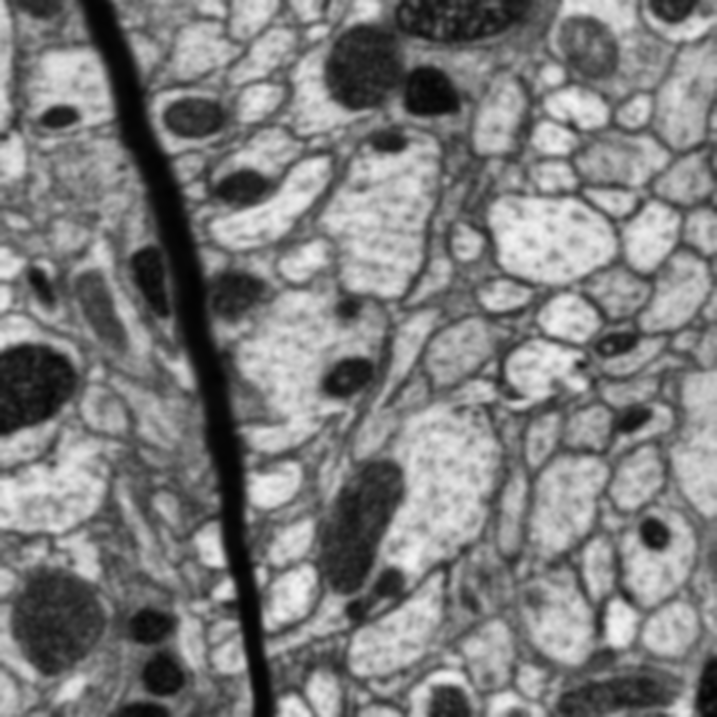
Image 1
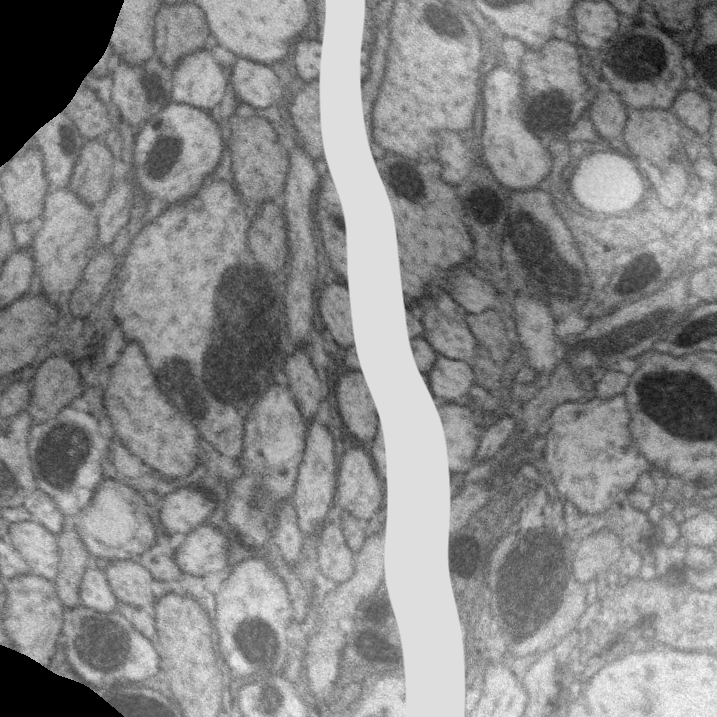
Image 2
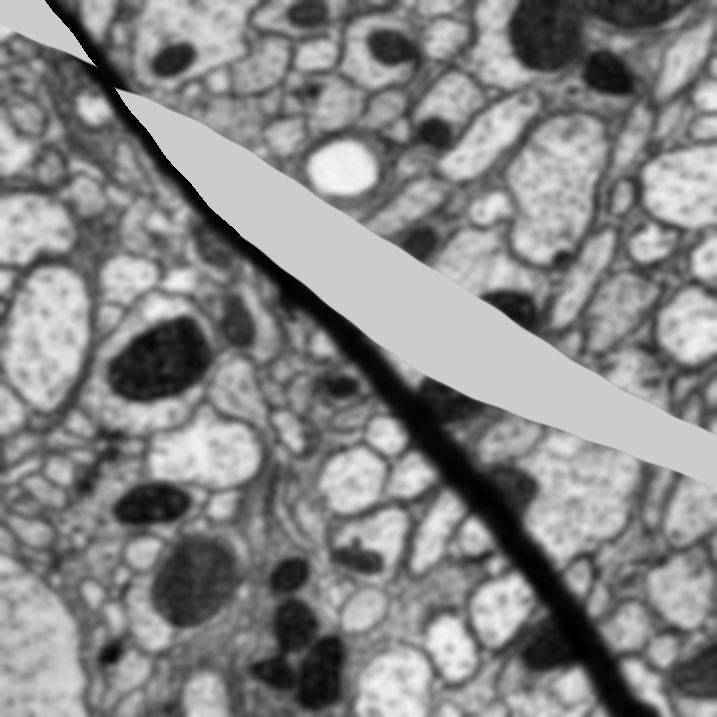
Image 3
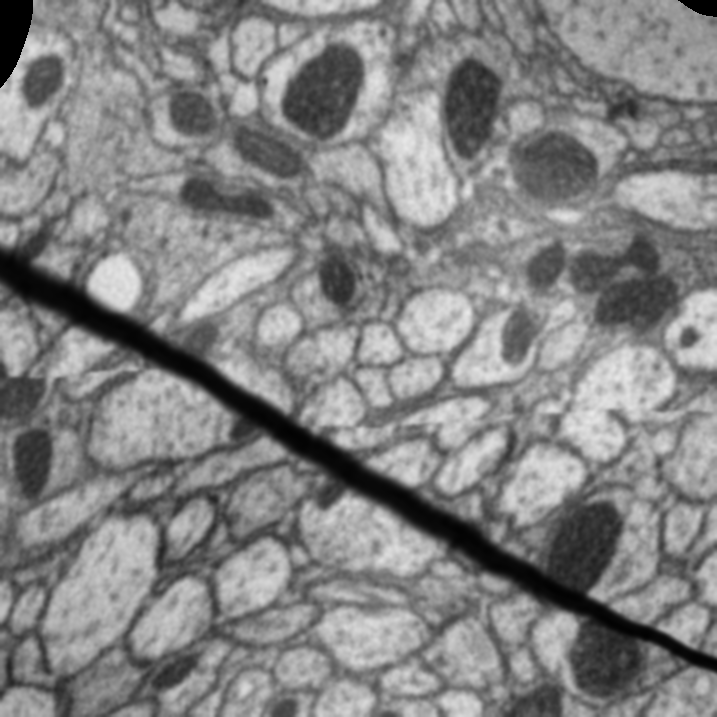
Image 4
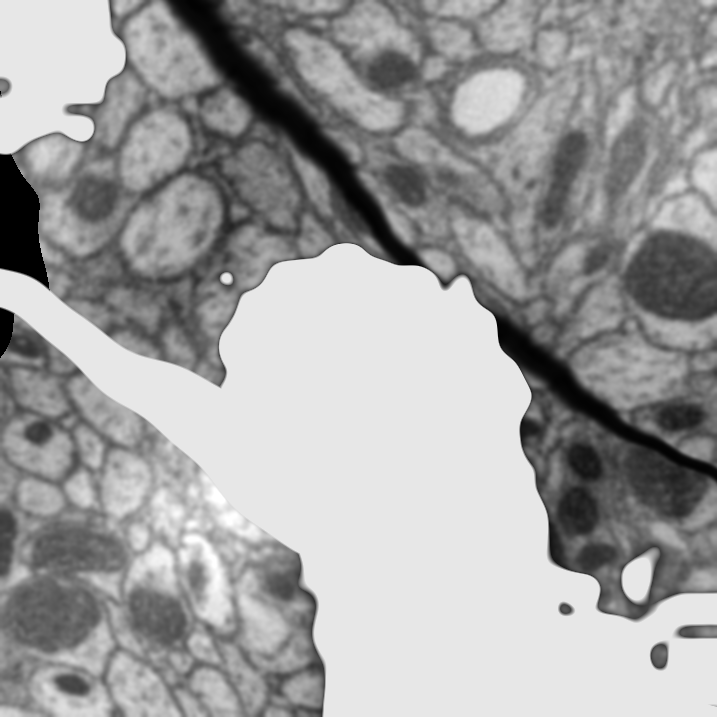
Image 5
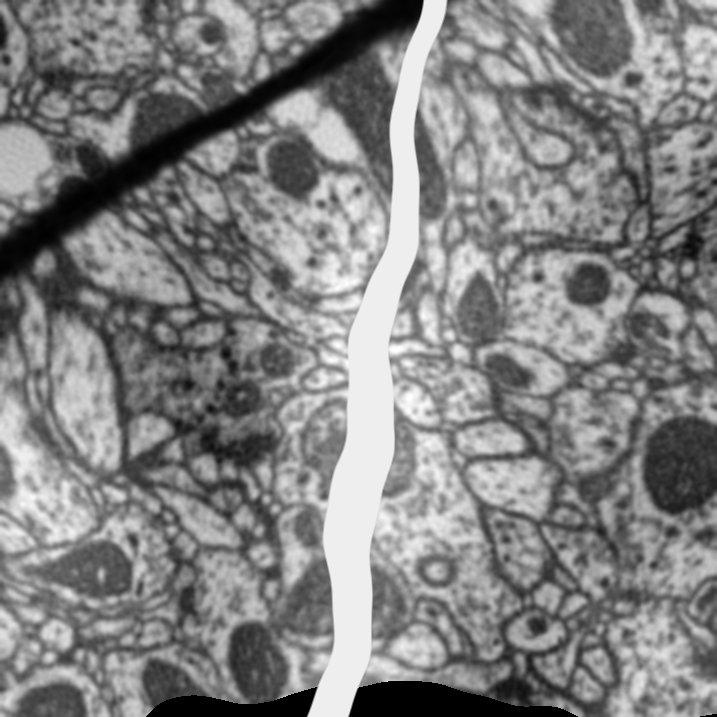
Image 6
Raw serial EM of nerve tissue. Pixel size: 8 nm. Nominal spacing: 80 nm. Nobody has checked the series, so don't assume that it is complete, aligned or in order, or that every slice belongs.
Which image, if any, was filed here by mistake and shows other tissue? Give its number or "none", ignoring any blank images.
6

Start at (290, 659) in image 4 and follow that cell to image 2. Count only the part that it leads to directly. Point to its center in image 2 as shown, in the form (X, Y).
(91, 175)

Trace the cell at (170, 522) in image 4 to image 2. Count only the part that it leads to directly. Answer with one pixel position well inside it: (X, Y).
(257, 84)

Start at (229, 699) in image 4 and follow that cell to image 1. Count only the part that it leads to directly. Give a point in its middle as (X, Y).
(642, 387)

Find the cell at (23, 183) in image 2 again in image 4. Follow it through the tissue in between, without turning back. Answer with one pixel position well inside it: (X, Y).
(344, 706)

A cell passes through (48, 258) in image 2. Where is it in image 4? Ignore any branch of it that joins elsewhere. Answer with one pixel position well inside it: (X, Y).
(361, 637)

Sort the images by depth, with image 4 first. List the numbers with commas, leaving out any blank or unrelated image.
4, 3, 5, 1, 2

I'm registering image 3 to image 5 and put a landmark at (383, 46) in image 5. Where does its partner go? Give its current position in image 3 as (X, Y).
(441, 110)

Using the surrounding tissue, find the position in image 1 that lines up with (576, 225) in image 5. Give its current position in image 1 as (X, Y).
(137, 326)

